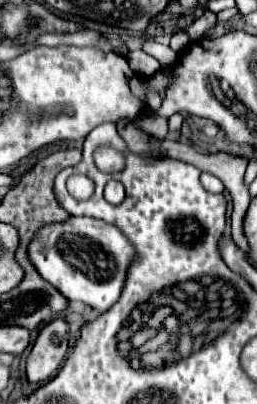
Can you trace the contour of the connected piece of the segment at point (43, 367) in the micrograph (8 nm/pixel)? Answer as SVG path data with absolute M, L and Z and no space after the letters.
M64 319L50 321L38 335L28 359L26 377L30 383L50 381L68 353L68 323Z

